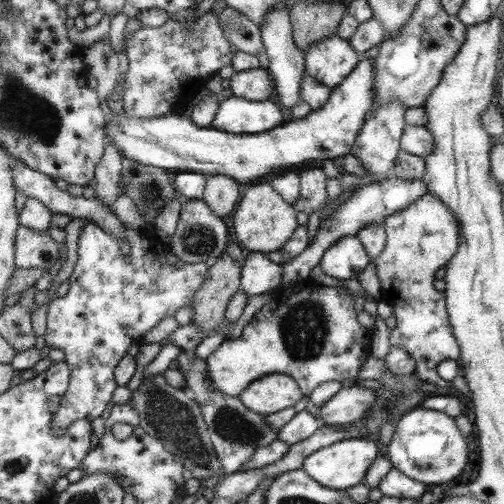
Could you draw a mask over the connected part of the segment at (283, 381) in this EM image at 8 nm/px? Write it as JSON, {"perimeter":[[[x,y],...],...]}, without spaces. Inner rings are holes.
{"perimeter":[[[266,373],[251,382],[238,399],[245,408],[265,416],[292,407],[302,395],[298,383],[290,375]]]}

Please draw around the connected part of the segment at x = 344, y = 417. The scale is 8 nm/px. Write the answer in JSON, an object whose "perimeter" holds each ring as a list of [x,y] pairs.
{"perimeter":[[[353,384],[341,387],[339,392],[319,406],[319,414],[324,425],[356,424],[366,418],[372,407],[374,392],[371,389]]]}

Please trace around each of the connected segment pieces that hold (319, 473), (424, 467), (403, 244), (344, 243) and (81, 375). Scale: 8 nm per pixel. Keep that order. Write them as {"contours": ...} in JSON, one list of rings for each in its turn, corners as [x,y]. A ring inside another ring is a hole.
{"contours":[[[[373,437],[341,439],[309,453],[303,460],[301,469],[311,481],[317,482],[320,486],[335,491],[346,491],[363,481],[367,470],[381,452],[380,445]]],[[[417,406],[401,415],[393,425],[394,432],[384,448],[384,453],[392,469],[399,470],[407,478],[425,486],[444,485],[445,482],[457,478],[465,468],[467,442],[455,426],[453,417]]],[[[426,192],[417,201],[412,202],[406,209],[390,214],[382,221],[386,234],[384,249],[377,258],[373,258],[376,274],[380,284],[379,300],[387,303],[392,308],[395,316],[395,326],[389,331],[389,346],[398,346],[404,350],[414,362],[412,372],[420,382],[433,384],[438,389],[451,386],[450,382],[441,379],[435,368],[443,360],[461,360],[461,351],[457,339],[454,338],[453,329],[447,320],[446,303],[444,295],[433,287],[435,272],[444,268],[447,262],[454,257],[458,249],[459,227],[458,219],[440,199]]],[[[347,235],[335,241],[318,264],[323,274],[341,281],[356,278],[369,262],[371,258],[360,240],[355,235]]],[[[94,223],[83,225],[78,235],[77,261],[73,271],[67,279],[69,288],[61,297],[56,297],[46,306],[46,329],[43,334],[44,344],[51,348],[58,348],[64,354],[63,362],[70,367],[69,388],[66,390],[62,402],[58,406],[51,422],[54,434],[64,434],[72,422],[79,419],[89,421],[99,416],[105,416],[111,405],[109,399],[113,390],[117,388],[114,370],[118,362],[127,354],[127,348],[149,332],[161,318],[173,316],[175,310],[190,306],[195,292],[205,280],[208,267],[202,263],[188,264],[180,262],[175,254],[167,256],[167,244],[161,244],[157,236],[153,240],[145,240],[141,232],[123,224],[123,236],[130,254],[121,254],[120,242],[107,234],[102,227]]]]}

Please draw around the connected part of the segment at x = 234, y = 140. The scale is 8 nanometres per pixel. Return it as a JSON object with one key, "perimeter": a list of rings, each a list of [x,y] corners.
{"perimeter":[[[361,57],[354,71],[330,89],[329,98],[320,110],[312,110],[299,119],[288,119],[266,133],[235,135],[211,127],[195,126],[187,117],[169,113],[156,118],[127,118],[112,114],[106,134],[121,156],[145,166],[171,173],[192,172],[203,175],[228,176],[237,182],[273,172],[273,168],[289,168],[309,160],[332,160],[351,152],[355,138],[374,107],[374,62]]]}

